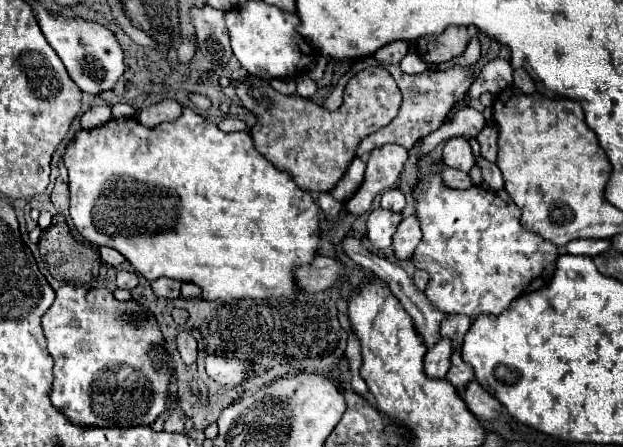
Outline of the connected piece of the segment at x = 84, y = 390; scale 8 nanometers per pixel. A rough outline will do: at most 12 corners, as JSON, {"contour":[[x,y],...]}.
{"contour":[[61,286],[43,316],[51,402],[73,424],[143,426],[171,372],[147,306]]}

